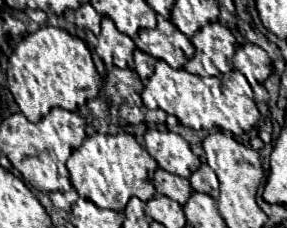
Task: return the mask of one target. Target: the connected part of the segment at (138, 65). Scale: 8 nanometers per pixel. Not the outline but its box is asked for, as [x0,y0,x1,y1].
[134,50,156,82]

